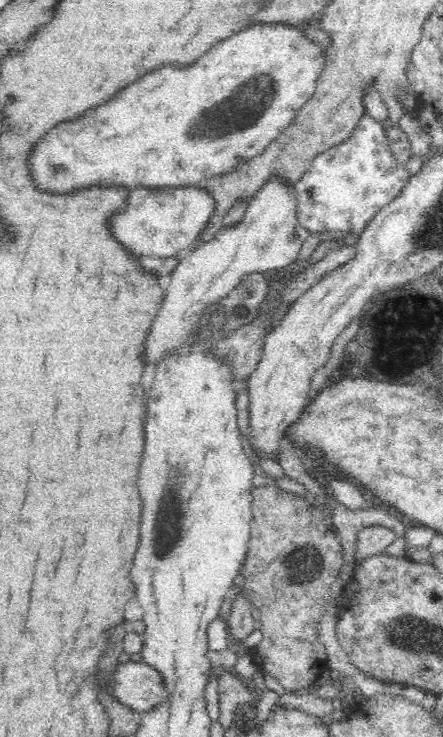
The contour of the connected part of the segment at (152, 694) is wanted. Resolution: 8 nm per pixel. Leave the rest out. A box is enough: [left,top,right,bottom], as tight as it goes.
[110,661,169,711]

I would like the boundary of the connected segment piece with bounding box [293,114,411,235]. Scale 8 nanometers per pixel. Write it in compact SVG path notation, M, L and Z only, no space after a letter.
M364 115L352 136L316 155L310 168L293 186L300 226L310 232L361 232L376 213L396 200L410 180L404 165L392 156L387 129Z

